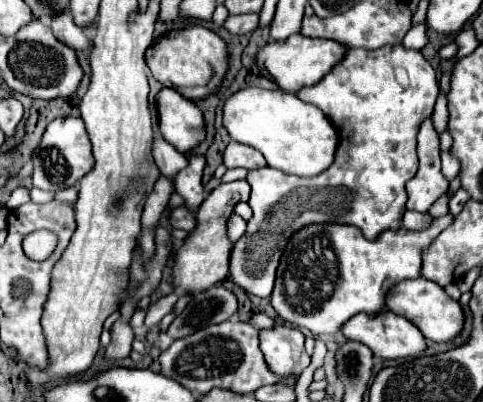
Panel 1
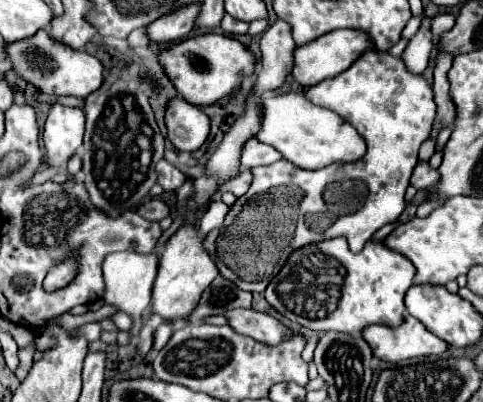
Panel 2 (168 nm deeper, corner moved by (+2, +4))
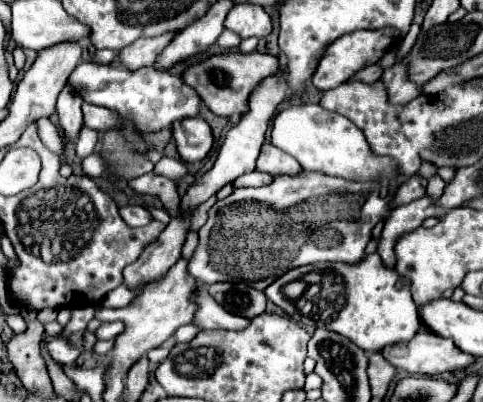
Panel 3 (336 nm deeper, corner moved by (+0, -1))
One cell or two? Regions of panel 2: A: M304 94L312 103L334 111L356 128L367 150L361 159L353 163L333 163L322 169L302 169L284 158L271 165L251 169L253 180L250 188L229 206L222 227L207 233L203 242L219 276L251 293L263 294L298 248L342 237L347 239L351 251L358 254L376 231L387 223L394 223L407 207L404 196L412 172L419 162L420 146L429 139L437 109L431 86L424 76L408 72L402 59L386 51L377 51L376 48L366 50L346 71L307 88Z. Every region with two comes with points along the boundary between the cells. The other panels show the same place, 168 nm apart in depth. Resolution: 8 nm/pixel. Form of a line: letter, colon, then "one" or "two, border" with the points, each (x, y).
A: one

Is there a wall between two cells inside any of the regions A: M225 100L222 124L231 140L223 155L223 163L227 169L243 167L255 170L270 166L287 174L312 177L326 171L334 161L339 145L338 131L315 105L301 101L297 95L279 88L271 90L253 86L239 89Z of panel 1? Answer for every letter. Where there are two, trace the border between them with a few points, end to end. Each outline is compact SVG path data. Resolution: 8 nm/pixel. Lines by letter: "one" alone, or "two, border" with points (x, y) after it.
A: two, border (231, 141), (235, 140), (253, 146), (262, 155), (267, 165)

